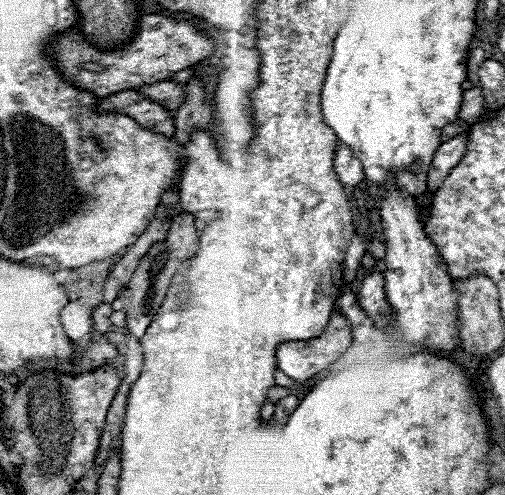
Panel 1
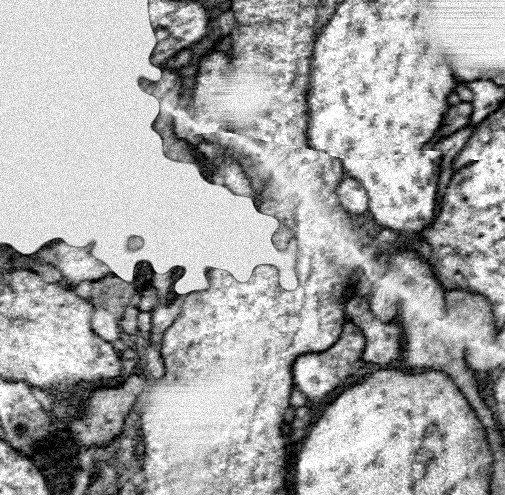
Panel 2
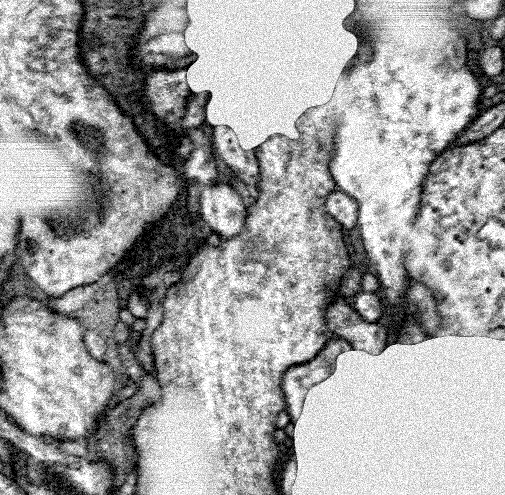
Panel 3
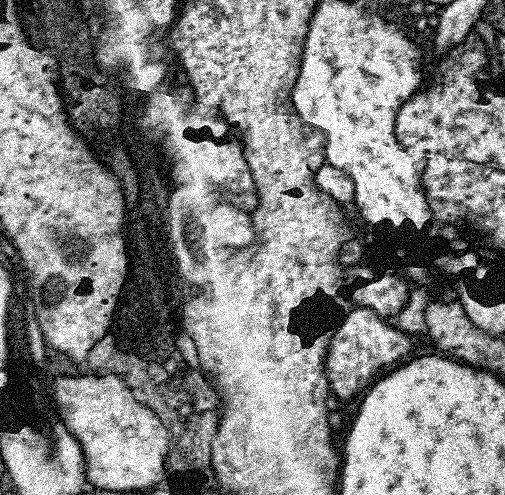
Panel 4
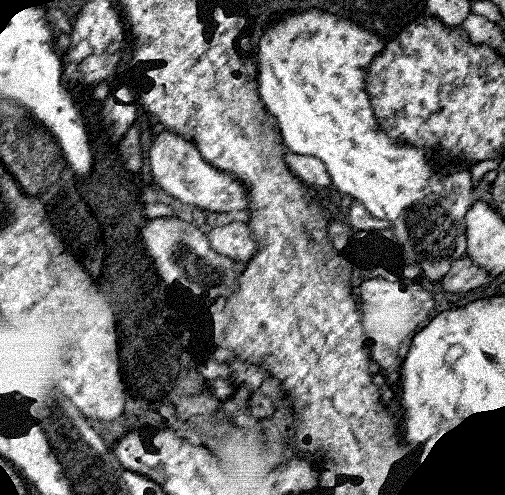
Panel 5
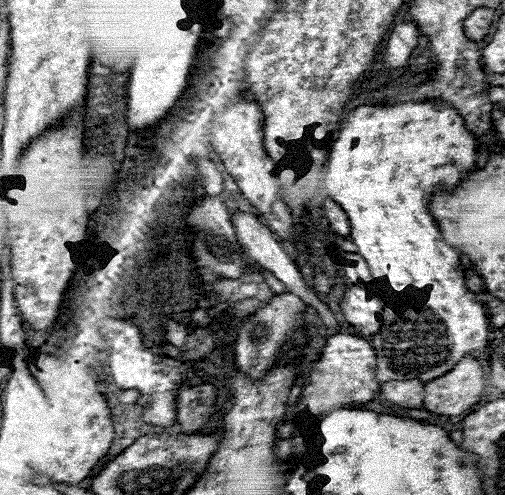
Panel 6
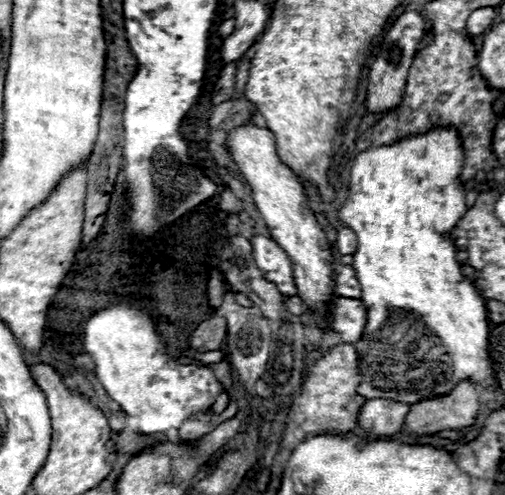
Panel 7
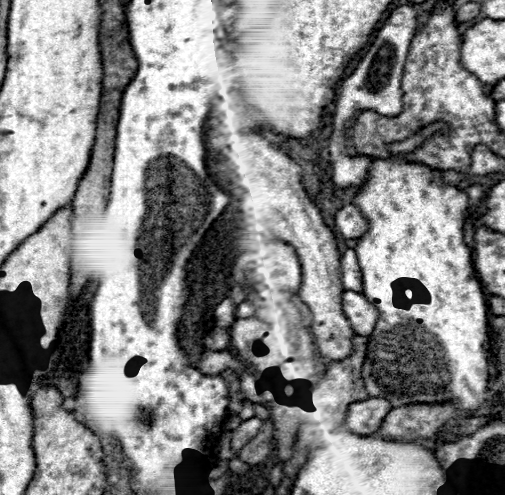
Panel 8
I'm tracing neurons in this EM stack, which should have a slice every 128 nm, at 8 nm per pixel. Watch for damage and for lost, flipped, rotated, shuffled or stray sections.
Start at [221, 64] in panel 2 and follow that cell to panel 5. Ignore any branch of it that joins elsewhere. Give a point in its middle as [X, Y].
[178, 166]

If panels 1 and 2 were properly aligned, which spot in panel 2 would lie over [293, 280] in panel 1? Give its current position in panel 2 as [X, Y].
[308, 288]

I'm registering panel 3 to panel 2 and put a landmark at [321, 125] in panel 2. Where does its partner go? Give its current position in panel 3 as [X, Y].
[339, 132]

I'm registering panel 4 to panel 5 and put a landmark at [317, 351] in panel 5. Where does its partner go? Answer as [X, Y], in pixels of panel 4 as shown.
[287, 364]

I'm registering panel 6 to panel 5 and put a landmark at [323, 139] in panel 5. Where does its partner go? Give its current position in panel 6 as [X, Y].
[361, 192]

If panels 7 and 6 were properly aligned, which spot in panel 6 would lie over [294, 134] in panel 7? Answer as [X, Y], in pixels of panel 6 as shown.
[283, 119]

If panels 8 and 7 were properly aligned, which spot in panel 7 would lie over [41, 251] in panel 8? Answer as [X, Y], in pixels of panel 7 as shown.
[39, 246]

